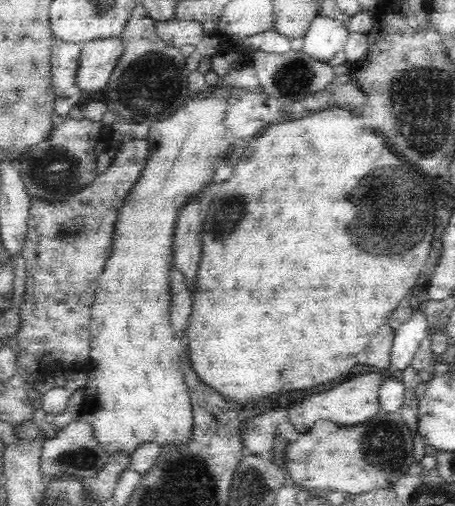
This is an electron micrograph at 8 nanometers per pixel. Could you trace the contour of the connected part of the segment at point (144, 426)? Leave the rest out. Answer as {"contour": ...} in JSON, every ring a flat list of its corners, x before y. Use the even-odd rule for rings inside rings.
{"contour":[[227,88,216,89,211,93,201,91,196,98,187,102,185,109,179,109,173,119,165,119,150,128,149,163,120,211,113,257,105,265,105,273,97,285,91,311,90,351,93,361,89,361,87,385,83,387,87,392,86,410,80,416,91,427,97,445,109,457,121,453,133,457,143,443,157,443,159,449,171,451,173,447,187,447,193,437,193,403,183,379,184,372,181,371,181,347,177,347,177,339,173,337,175,333,169,321,171,300,167,267,171,263,173,229,179,207,212,179,214,161,219,154,227,152,227,149,239,148,225,139,225,130,221,126,221,119,225,117,227,109]]}

